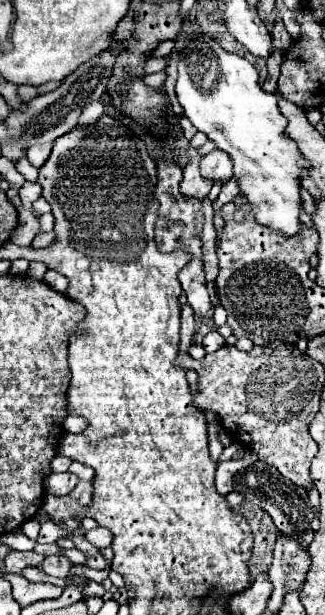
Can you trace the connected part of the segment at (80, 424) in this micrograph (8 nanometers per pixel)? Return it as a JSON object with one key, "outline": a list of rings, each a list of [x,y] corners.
{"outline":[[[67,417],[67,419],[63,419],[63,429],[65,431],[81,433],[85,427],[87,427],[87,423],[85,423],[83,417]]]}

